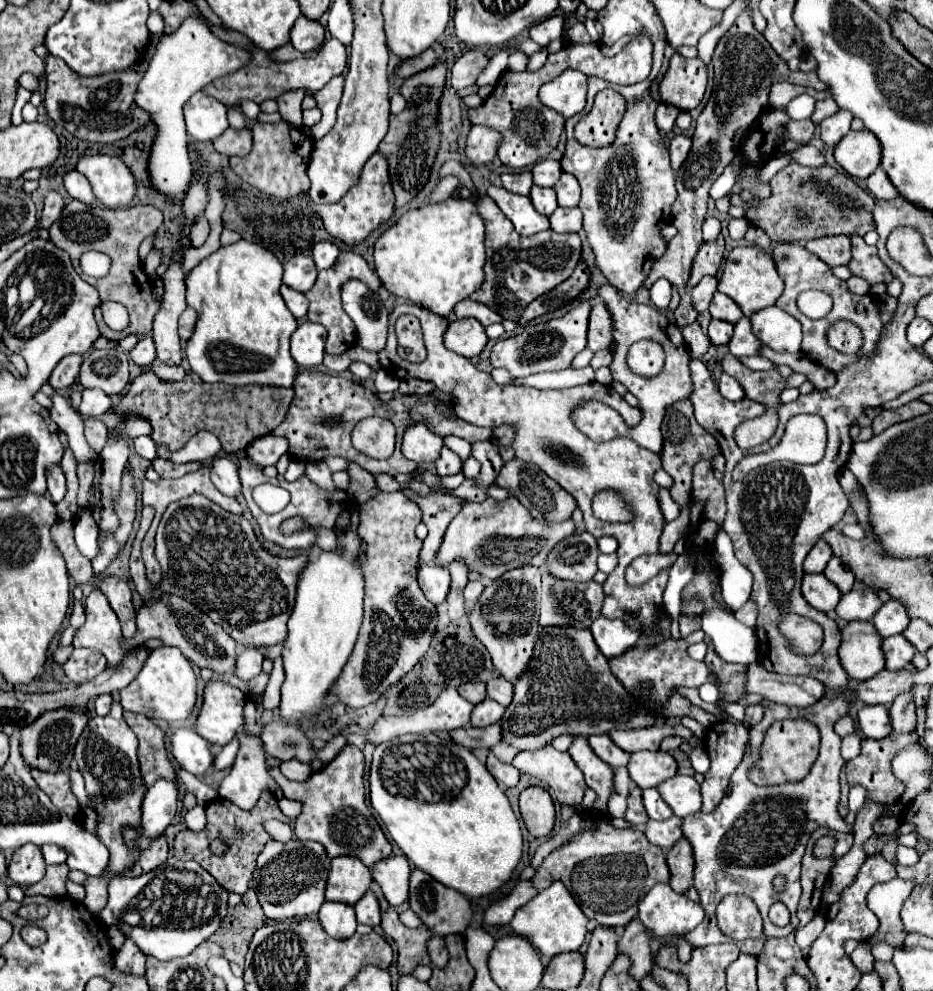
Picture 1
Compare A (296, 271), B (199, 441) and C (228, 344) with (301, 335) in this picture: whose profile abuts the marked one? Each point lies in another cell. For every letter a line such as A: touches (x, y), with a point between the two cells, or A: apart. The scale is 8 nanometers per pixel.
A: apart
B: apart
C: touches (290, 348)

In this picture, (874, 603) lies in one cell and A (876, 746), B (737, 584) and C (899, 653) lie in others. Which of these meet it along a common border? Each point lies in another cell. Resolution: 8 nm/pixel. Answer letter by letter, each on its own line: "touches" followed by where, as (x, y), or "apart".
A: apart
B: apart
C: apart

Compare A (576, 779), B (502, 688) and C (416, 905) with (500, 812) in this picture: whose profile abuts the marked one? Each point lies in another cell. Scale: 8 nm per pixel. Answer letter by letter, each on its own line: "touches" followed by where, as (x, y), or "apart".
A: apart
B: apart
C: touches (443, 884)

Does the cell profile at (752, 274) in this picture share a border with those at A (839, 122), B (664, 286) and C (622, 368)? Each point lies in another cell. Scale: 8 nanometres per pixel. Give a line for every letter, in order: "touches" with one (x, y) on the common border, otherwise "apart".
A: apart
B: apart
C: apart

